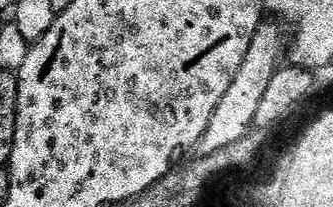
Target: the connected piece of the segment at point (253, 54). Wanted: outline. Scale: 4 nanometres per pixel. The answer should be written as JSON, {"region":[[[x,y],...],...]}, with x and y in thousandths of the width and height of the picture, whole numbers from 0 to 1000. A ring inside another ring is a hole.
{"region":[[[787,101],[778,140],[766,140],[766,179],[754,198],[754,237],[742,237],[742,275],[730,275],[730,314],[718,353],[706,353],[706,391],[694,391],[694,430],[670,488],[658,488],[658,527],[646,527],[646,565],[634,565],[634,604],[622,604],[622,643],[610,643],[598,696],[607,754],[646,739],[697,700],[745,647],[766,585],[766,527],[790,493],[802,435],[802,406],[814,372],[847,319],[844,261],[862,246],[862,169],[844,155],[847,116],[832,101]],[[844,126],[844,130],[841,130]]]}

